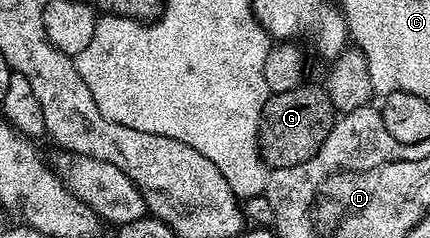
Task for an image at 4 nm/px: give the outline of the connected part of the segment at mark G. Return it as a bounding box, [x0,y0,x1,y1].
[257,86,339,169]

